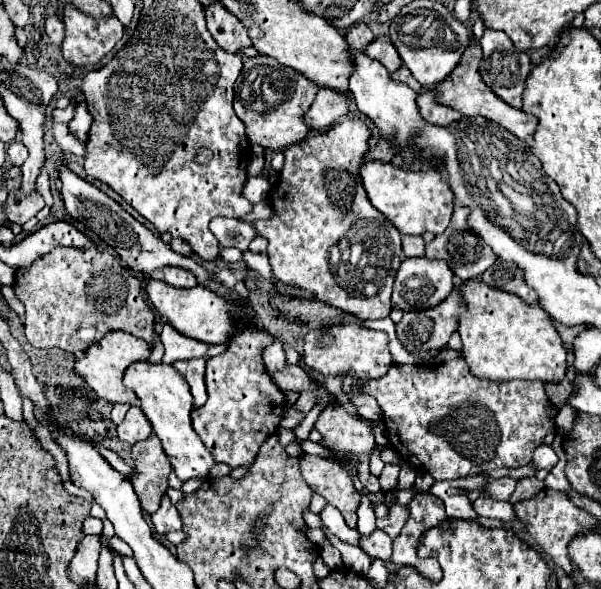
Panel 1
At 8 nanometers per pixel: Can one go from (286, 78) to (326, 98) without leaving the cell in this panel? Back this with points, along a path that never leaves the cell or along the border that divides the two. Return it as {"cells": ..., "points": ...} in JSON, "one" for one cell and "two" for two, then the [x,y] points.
{"cells":"two","points":[[310,129],[305,124],[303,118],[311,104],[313,104],[319,87]]}

